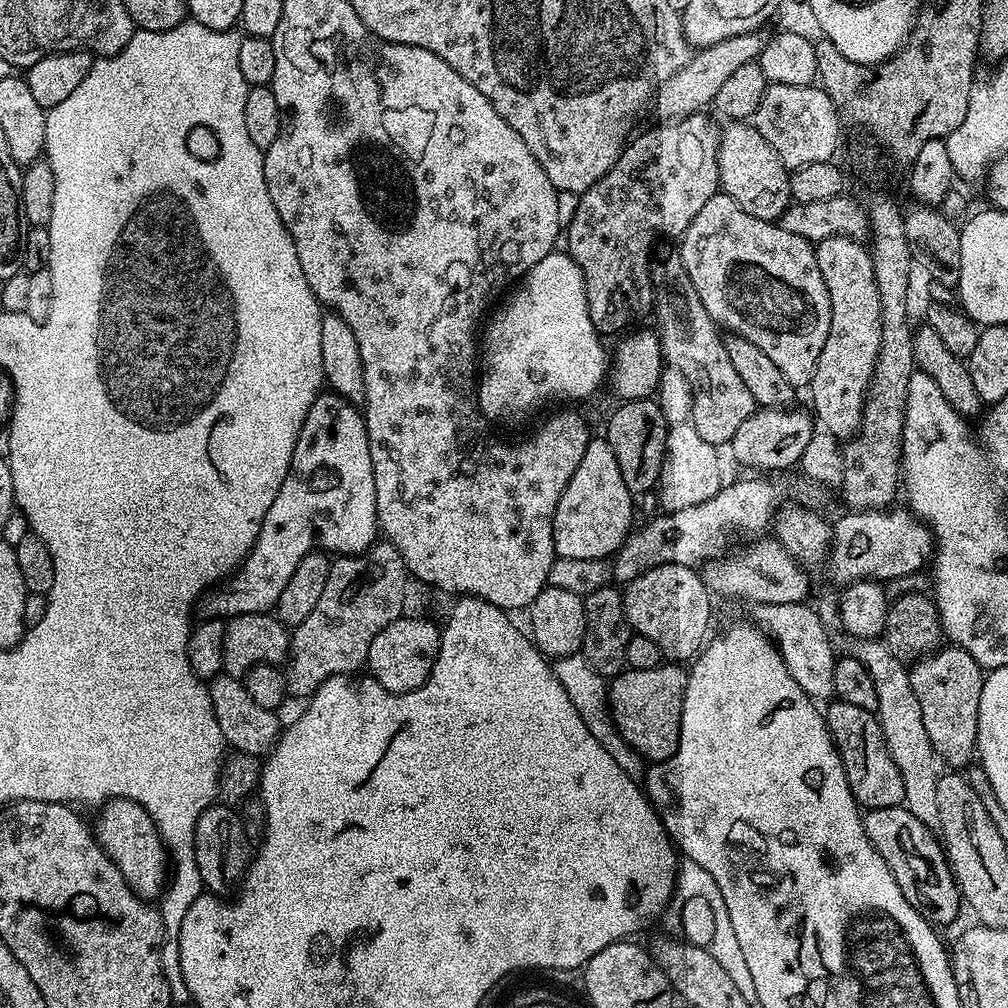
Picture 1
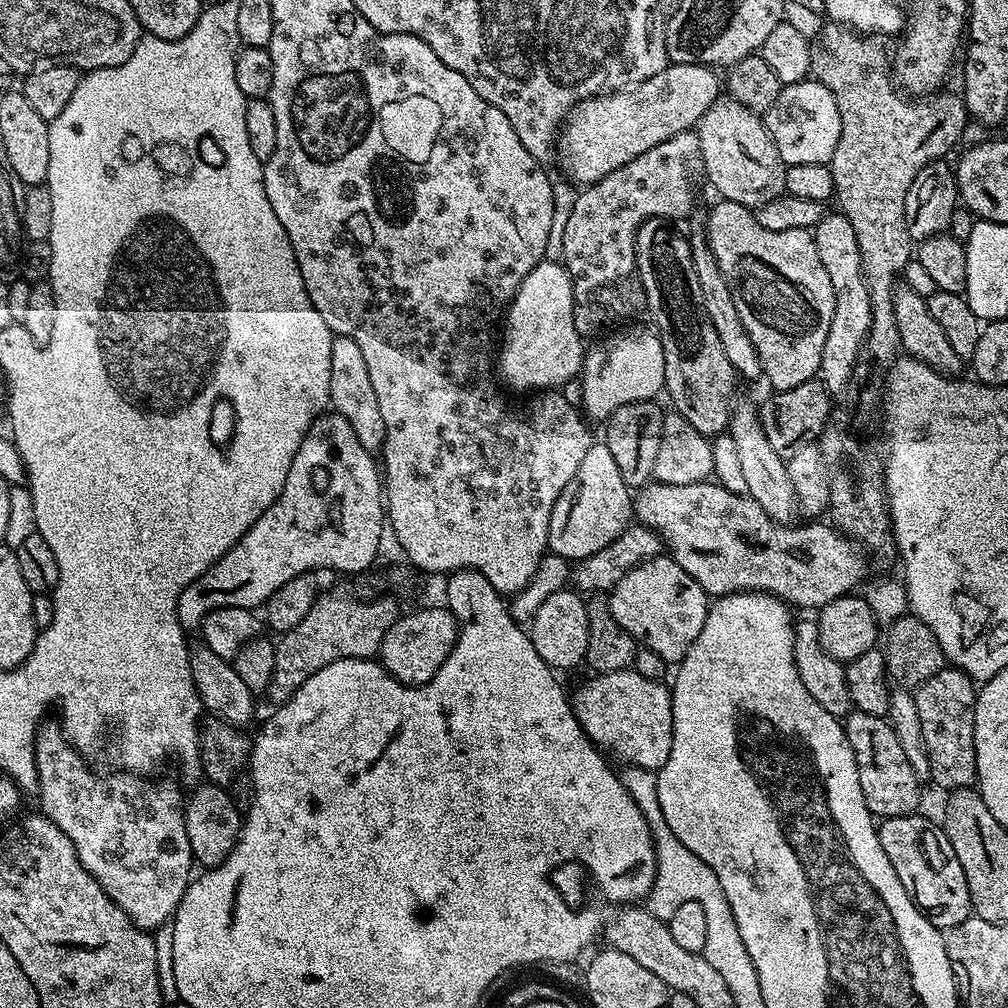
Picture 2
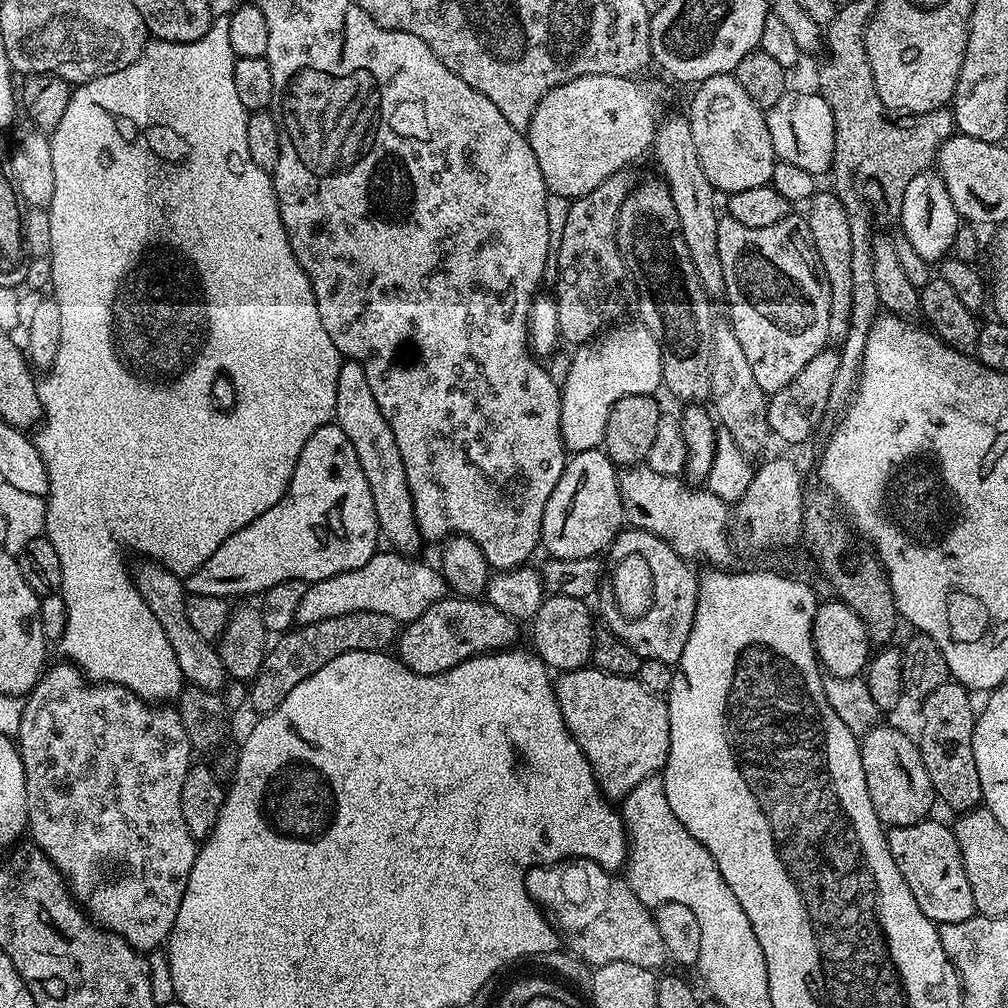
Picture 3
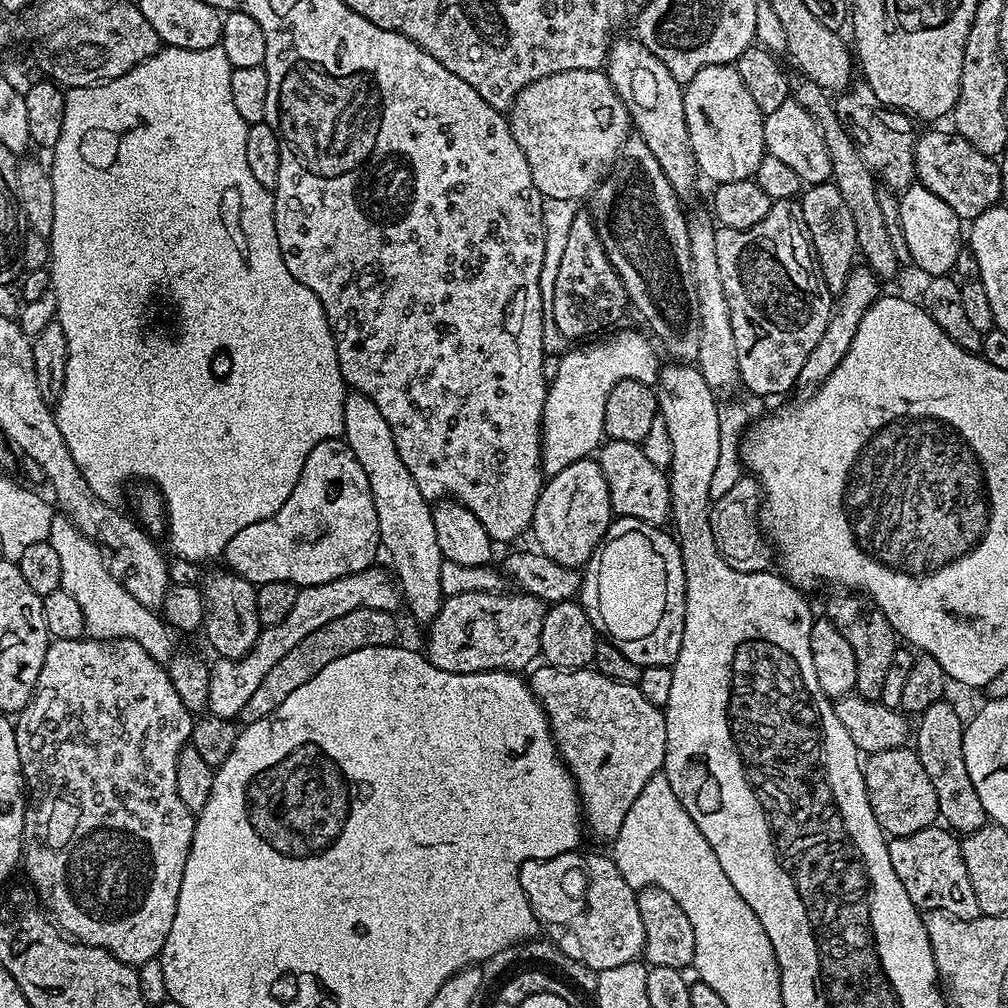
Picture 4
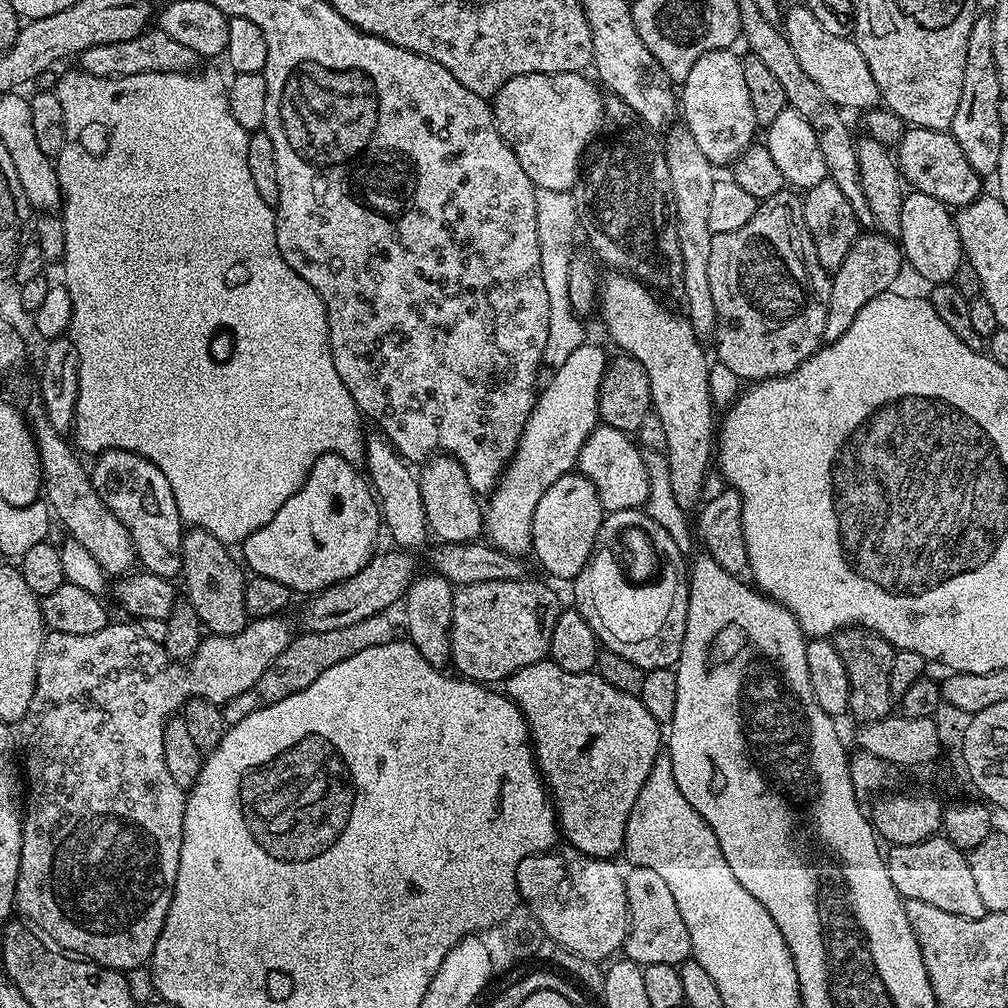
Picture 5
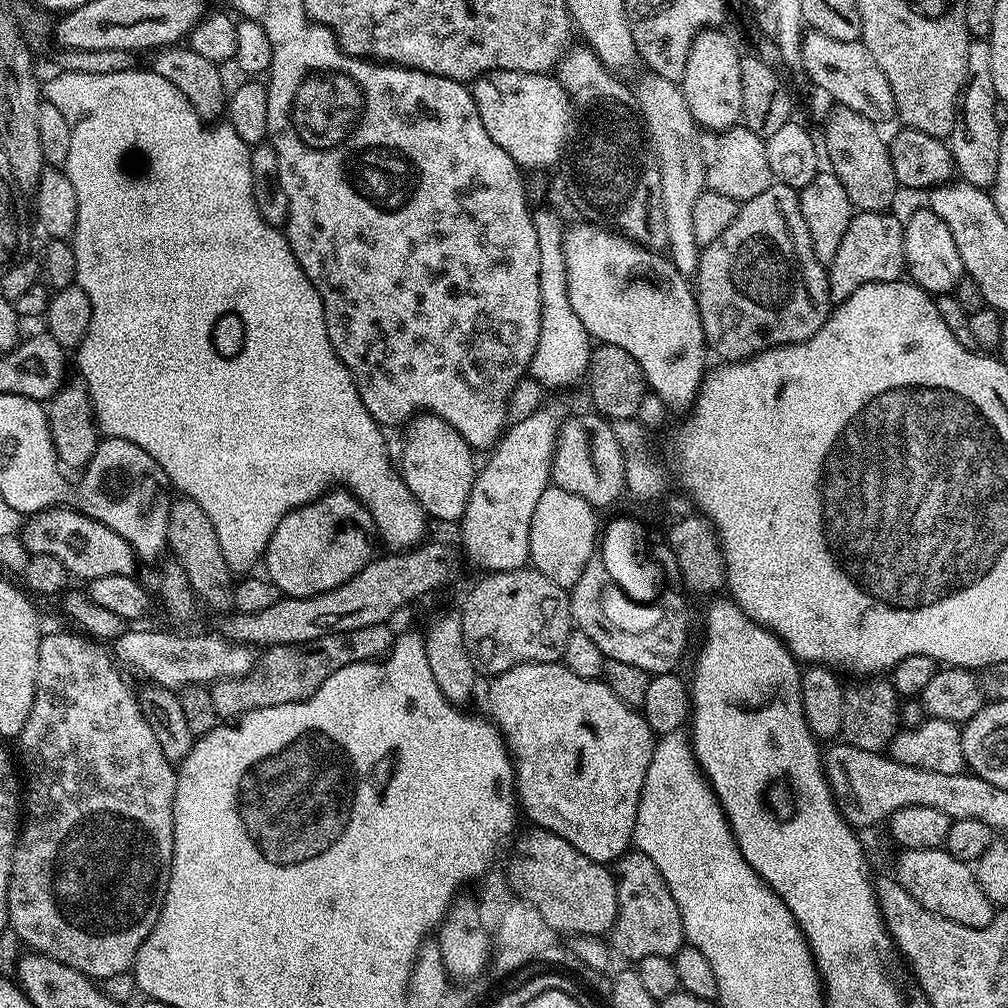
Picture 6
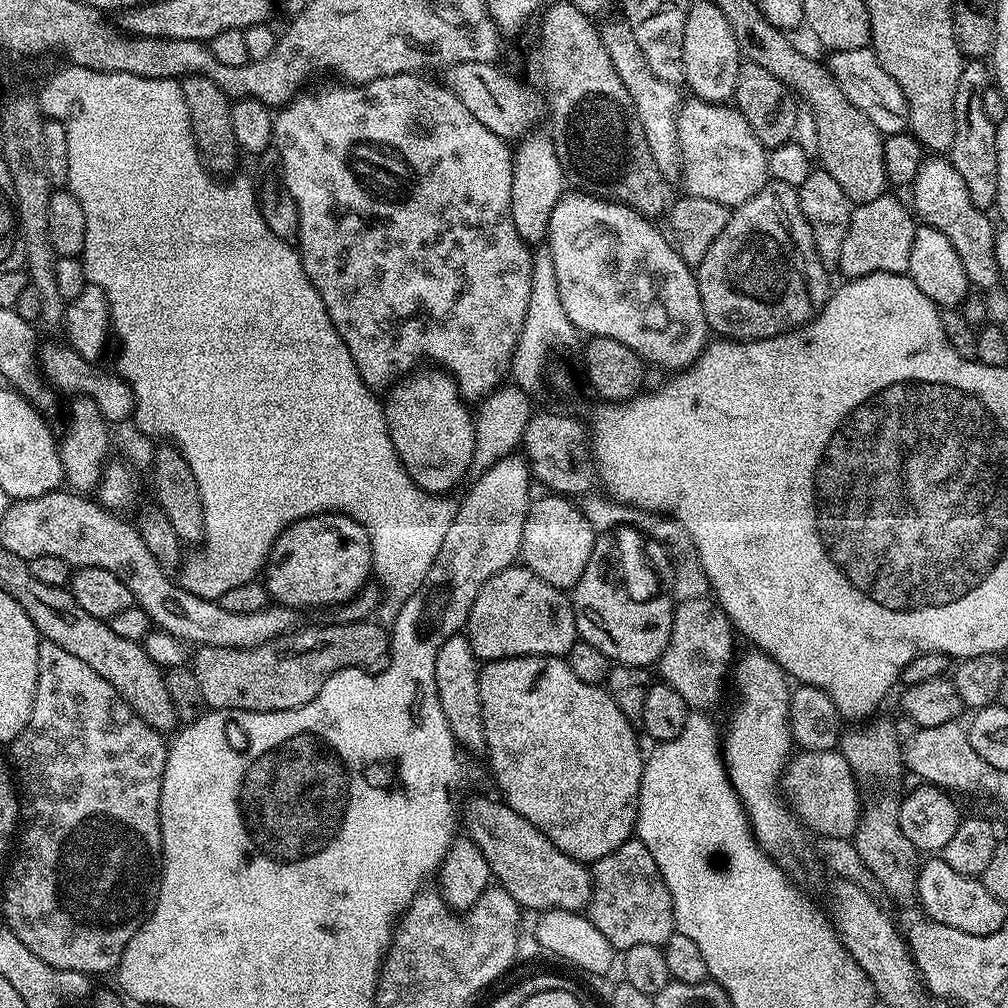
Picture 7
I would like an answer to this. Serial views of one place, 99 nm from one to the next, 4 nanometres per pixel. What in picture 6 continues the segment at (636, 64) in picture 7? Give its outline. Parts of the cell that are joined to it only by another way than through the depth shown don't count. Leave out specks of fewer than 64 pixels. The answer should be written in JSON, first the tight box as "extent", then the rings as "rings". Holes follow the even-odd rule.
{"extent":[634,74,704,277],"rings":[[[644,74],[634,84],[634,103],[648,134],[656,165],[662,174],[662,210],[666,214],[668,247],[666,255],[686,277],[695,277],[702,245],[694,238],[694,204],[704,191],[704,163],[700,149],[701,133],[686,106],[683,87],[675,80]]]}

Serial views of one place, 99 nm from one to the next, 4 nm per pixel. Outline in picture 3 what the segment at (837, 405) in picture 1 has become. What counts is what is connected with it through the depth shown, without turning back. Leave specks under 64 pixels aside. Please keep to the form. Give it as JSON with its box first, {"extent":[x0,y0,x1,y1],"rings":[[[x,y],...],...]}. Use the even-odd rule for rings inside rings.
{"extent":[806,190,850,342],"rings":[[[818,190],[812,195],[811,200],[807,201],[806,219],[812,245],[816,251],[816,263],[821,272],[824,273],[824,280],[830,286],[830,330],[828,331],[829,341],[843,342],[850,326],[850,218],[846,214],[846,206],[836,197],[831,190]]]}

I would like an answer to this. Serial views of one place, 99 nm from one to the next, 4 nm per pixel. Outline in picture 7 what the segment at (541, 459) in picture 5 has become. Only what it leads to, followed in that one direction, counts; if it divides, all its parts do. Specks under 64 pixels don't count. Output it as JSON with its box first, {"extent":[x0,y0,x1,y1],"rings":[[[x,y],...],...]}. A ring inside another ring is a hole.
{"extent":[436,454,532,586],"rings":[[[511,454],[485,469],[481,476],[457,503],[455,518],[450,524],[442,547],[436,556],[476,556],[472,568],[484,568],[484,572],[472,572],[472,576],[452,576],[452,580],[480,580],[484,586],[502,569],[513,567],[520,557],[522,529],[532,494],[531,471],[521,455]],[[480,556],[488,564],[480,564]]]}

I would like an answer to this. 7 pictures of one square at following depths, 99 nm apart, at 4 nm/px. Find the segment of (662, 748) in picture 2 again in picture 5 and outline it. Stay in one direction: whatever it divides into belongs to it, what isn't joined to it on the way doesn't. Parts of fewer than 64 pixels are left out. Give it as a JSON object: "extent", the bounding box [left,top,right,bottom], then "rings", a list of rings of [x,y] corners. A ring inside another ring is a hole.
{"extent":[506,658,662,860],"rings":[[[551,658],[534,662],[530,666],[518,670],[513,676],[509,676],[506,681],[506,695],[517,704],[520,712],[524,715],[524,721],[528,723],[530,743],[536,754],[536,767],[554,801],[554,807],[558,813],[558,828],[563,839],[565,836],[570,842],[568,844],[581,856],[592,856],[594,859],[606,860],[619,857],[624,850],[626,822],[630,818],[630,810],[634,810],[638,790],[642,790],[642,786],[654,766],[656,757],[661,755],[662,752],[661,721],[653,718],[650,710],[646,710],[646,706],[642,706],[639,695],[623,692],[614,686],[610,686],[610,682],[606,682],[601,676],[596,675],[595,671],[571,672],[570,670],[562,670],[562,666],[558,666]]]}

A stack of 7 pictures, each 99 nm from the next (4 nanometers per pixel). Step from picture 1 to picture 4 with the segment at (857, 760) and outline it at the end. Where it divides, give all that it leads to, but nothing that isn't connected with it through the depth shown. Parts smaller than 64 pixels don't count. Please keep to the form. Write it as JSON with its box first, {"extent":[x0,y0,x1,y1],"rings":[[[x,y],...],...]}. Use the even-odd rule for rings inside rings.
{"extent":[862,747,940,837],"rings":[[[911,747],[871,753],[862,767],[870,810],[874,810],[878,826],[889,837],[918,834],[918,830],[926,830],[937,823],[940,807],[938,794],[934,794],[934,782],[930,782],[930,774],[922,770],[922,762]]]}

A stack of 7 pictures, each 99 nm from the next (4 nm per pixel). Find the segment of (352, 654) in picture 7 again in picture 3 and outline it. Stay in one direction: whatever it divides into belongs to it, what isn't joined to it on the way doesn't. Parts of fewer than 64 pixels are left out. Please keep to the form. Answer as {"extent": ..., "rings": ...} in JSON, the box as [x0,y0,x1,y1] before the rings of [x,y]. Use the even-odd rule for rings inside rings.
{"extent":[247,614,398,714],"rings":[[[342,614],[338,618],[326,618],[322,622],[302,624],[283,633],[280,640],[271,645],[268,655],[264,657],[258,674],[250,682],[247,703],[252,704],[256,714],[273,712],[282,706],[286,694],[298,686],[298,682],[306,682],[310,674],[322,670],[326,662],[334,662],[338,654],[347,652],[383,652],[391,649],[398,640],[398,625],[394,618],[386,618],[386,614]]]}

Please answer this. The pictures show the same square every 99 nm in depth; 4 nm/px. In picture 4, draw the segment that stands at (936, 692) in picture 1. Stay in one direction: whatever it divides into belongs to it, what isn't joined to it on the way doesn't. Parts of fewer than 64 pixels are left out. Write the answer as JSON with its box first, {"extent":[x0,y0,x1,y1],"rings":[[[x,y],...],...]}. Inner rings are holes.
{"extent":[914,699,989,834],"rings":[[[947,699],[939,700],[925,712],[919,713],[920,725],[914,728],[914,751],[922,762],[922,770],[926,770],[926,774],[930,774],[930,782],[934,782],[934,794],[938,794],[940,807],[939,819],[953,833],[967,834],[989,823],[989,818],[966,771],[963,754],[965,721],[960,721],[955,706],[948,703]]]}

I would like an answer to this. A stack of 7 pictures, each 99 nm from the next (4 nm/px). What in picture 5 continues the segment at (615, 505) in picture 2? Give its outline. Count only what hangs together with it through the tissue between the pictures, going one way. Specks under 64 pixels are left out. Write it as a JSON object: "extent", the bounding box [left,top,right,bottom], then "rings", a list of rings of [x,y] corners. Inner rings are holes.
{"extent":[531,470,604,582],"rings":[[[572,470],[558,478],[542,495],[534,510],[532,524],[531,555],[552,576],[571,582],[586,566],[586,562],[596,550],[598,526],[604,524],[604,507],[600,505],[598,494],[591,482]]]}

